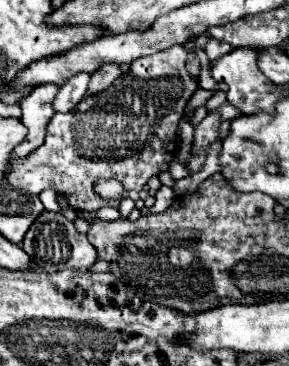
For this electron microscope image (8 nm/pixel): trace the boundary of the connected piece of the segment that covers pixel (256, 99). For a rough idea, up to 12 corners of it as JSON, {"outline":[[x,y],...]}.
{"outline":[[242,46],[212,60],[242,114],[270,112],[260,50]]}

